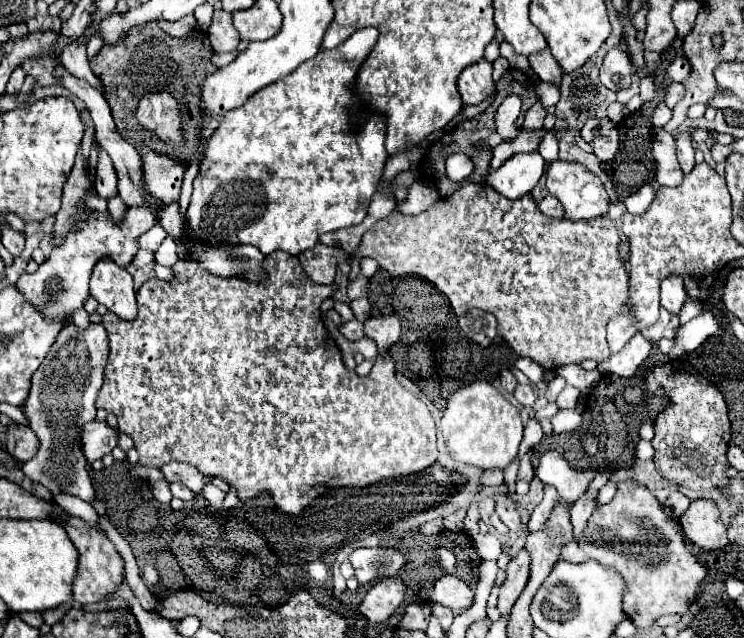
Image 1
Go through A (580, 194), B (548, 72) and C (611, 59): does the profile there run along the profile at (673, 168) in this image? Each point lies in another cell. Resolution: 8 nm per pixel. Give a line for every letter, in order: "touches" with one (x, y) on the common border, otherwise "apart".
A: apart
B: apart
C: apart

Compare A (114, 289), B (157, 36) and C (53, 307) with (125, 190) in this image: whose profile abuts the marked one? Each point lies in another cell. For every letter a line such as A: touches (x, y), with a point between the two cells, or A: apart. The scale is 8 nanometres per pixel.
A: apart
B: touches (115, 123)
C: touches (136, 205)

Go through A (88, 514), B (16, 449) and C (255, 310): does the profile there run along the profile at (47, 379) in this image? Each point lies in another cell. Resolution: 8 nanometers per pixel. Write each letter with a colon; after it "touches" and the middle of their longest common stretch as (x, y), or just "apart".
A: touches (72, 494)
B: touches (39, 444)
C: touches (105, 365)

